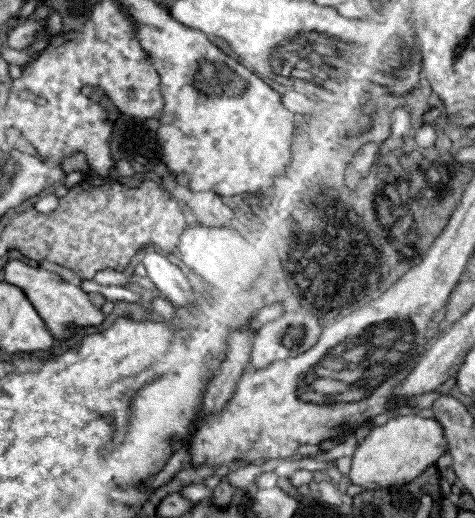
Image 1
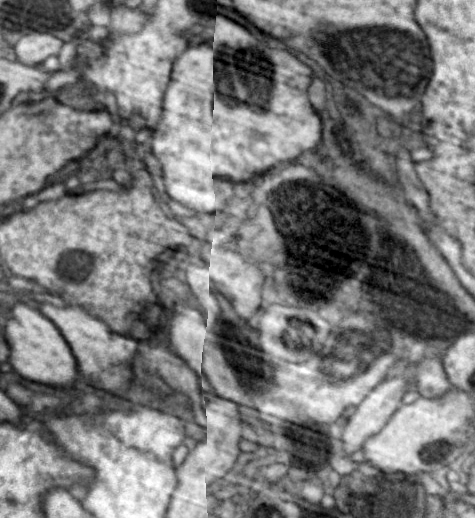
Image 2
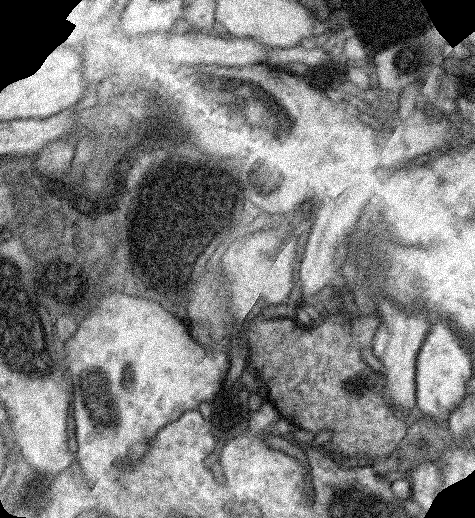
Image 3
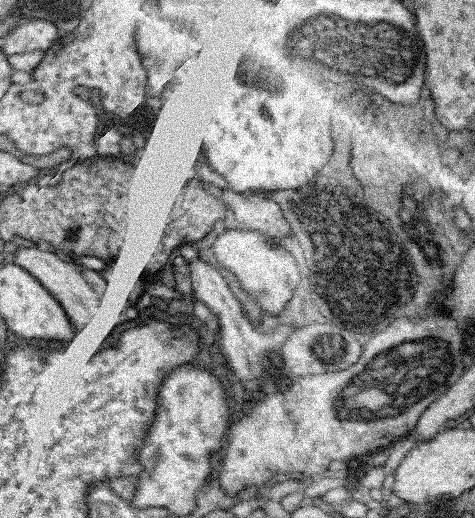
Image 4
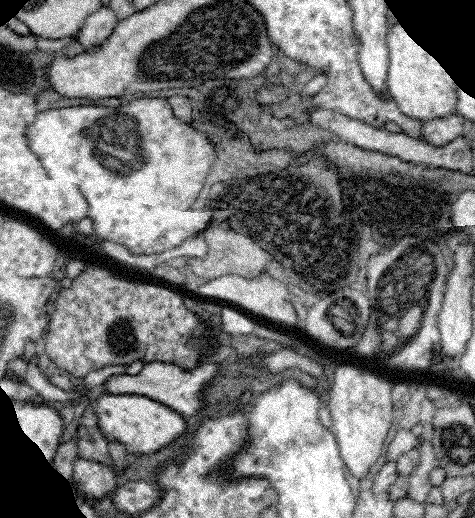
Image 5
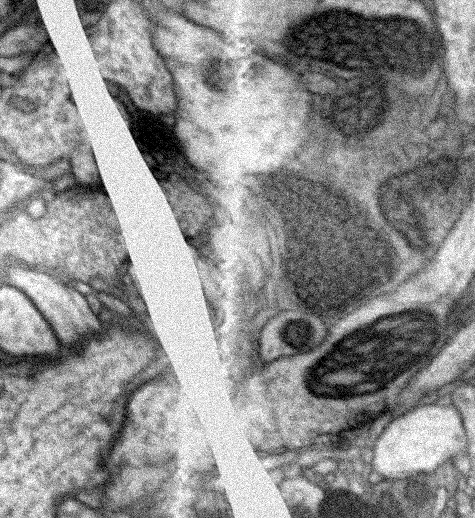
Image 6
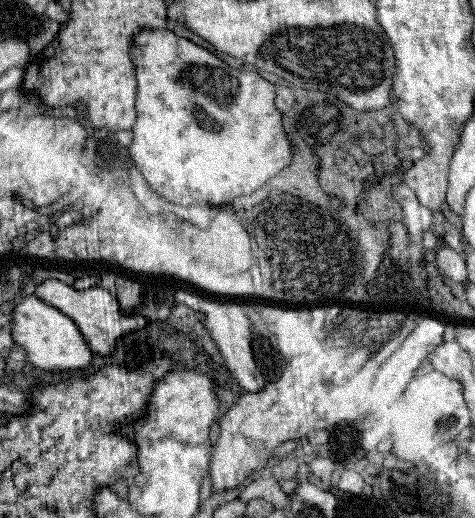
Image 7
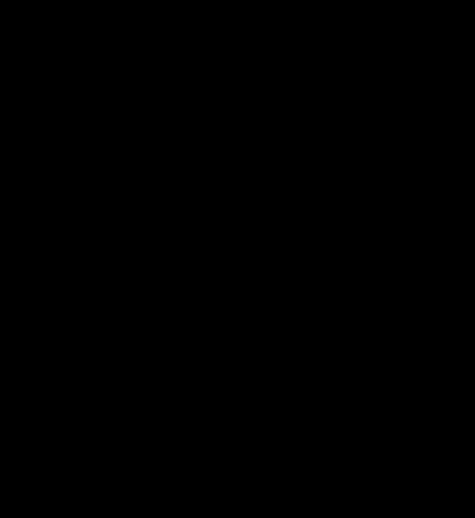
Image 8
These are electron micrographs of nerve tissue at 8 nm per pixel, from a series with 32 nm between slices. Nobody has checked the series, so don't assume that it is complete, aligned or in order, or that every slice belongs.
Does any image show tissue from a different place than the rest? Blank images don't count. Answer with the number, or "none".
none

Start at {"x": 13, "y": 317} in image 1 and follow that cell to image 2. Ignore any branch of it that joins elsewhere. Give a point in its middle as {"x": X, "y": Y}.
{"x": 38, "y": 352}

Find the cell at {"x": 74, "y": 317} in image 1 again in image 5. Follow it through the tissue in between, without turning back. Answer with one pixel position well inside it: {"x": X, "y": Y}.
{"x": 177, "y": 387}

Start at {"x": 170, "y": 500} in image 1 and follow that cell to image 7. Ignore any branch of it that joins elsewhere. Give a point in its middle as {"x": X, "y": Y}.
{"x": 231, "y": 512}

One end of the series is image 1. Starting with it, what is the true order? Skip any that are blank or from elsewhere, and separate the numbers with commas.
1, 6, 4, 3, 7, 5, 2

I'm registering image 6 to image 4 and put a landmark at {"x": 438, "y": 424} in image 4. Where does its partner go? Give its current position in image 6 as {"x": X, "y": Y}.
{"x": 417, "y": 398}

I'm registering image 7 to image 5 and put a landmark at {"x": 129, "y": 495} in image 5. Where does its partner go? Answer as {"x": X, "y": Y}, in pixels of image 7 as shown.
{"x": 8, "y": 397}

